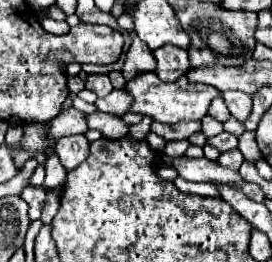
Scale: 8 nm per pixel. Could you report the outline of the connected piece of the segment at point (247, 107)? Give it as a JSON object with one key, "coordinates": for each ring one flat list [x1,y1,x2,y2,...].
{"coordinates":[[226,91,224,95,224,103,230,111,230,115,238,121,246,121,250,111,252,111,252,97,246,93,238,93,238,91]]}

